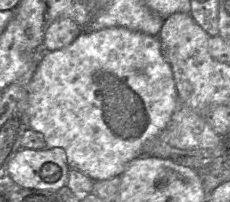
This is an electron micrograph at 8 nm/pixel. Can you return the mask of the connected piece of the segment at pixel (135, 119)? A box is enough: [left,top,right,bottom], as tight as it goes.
[29,27,178,181]

